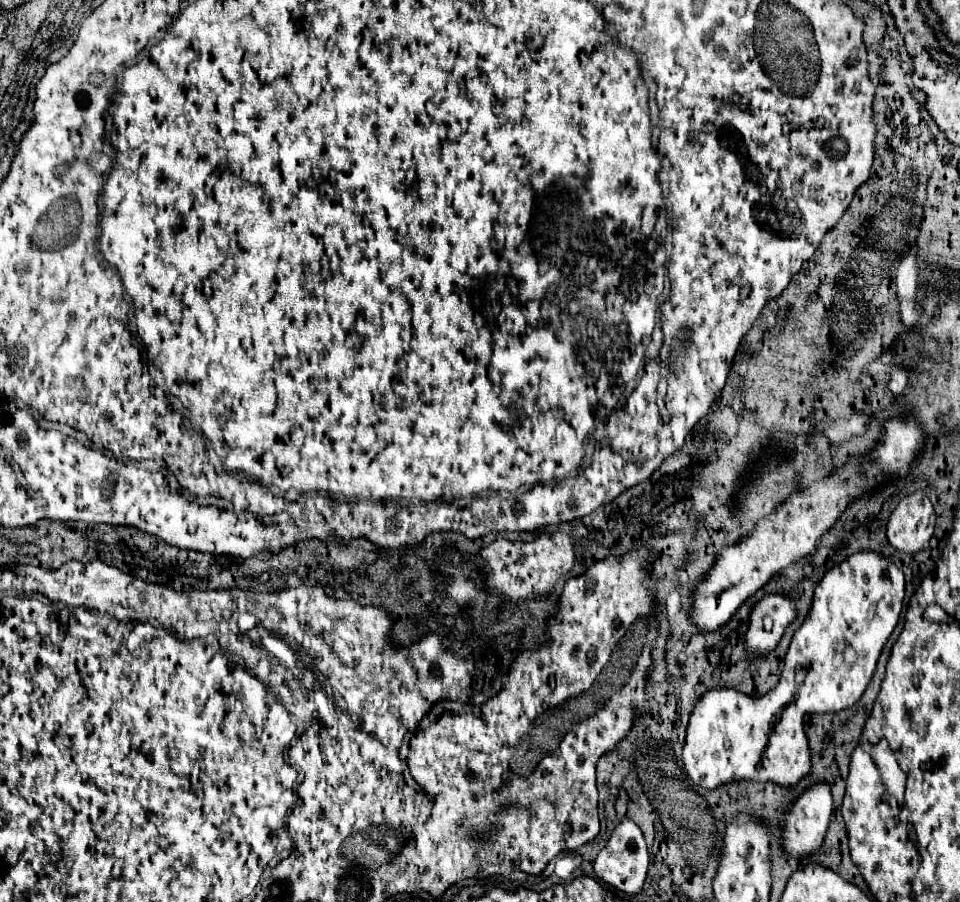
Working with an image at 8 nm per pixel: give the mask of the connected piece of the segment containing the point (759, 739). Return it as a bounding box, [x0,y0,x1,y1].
[683,551,905,789]

